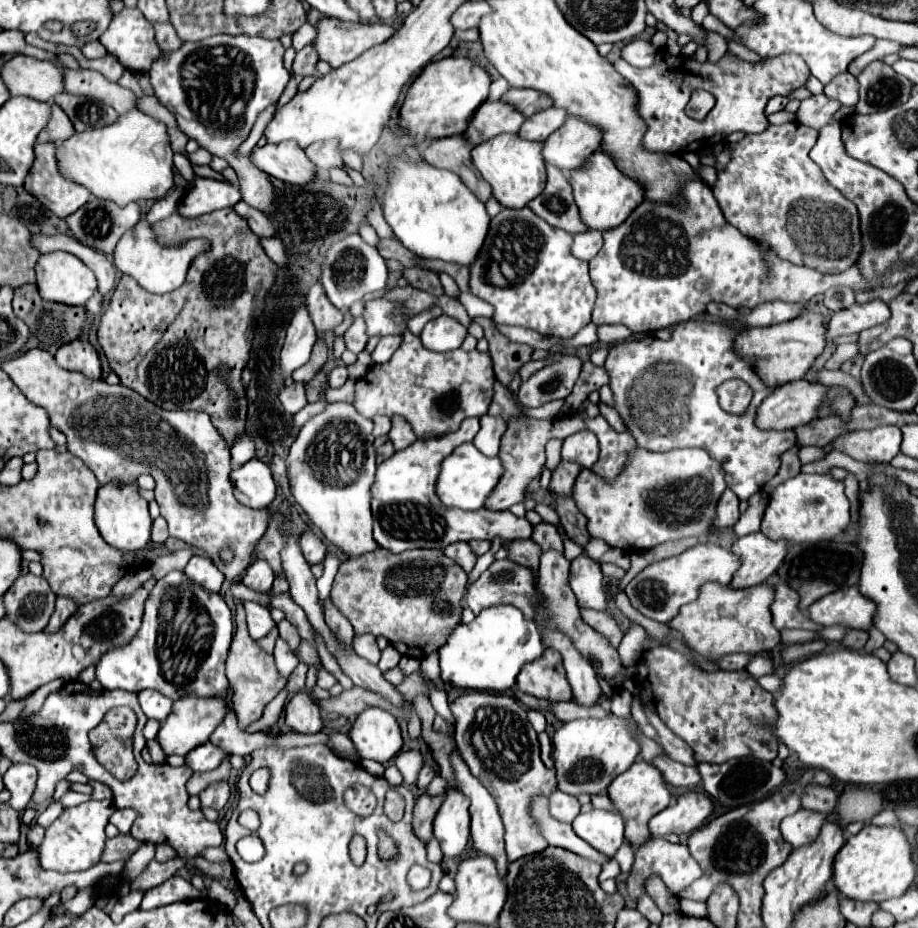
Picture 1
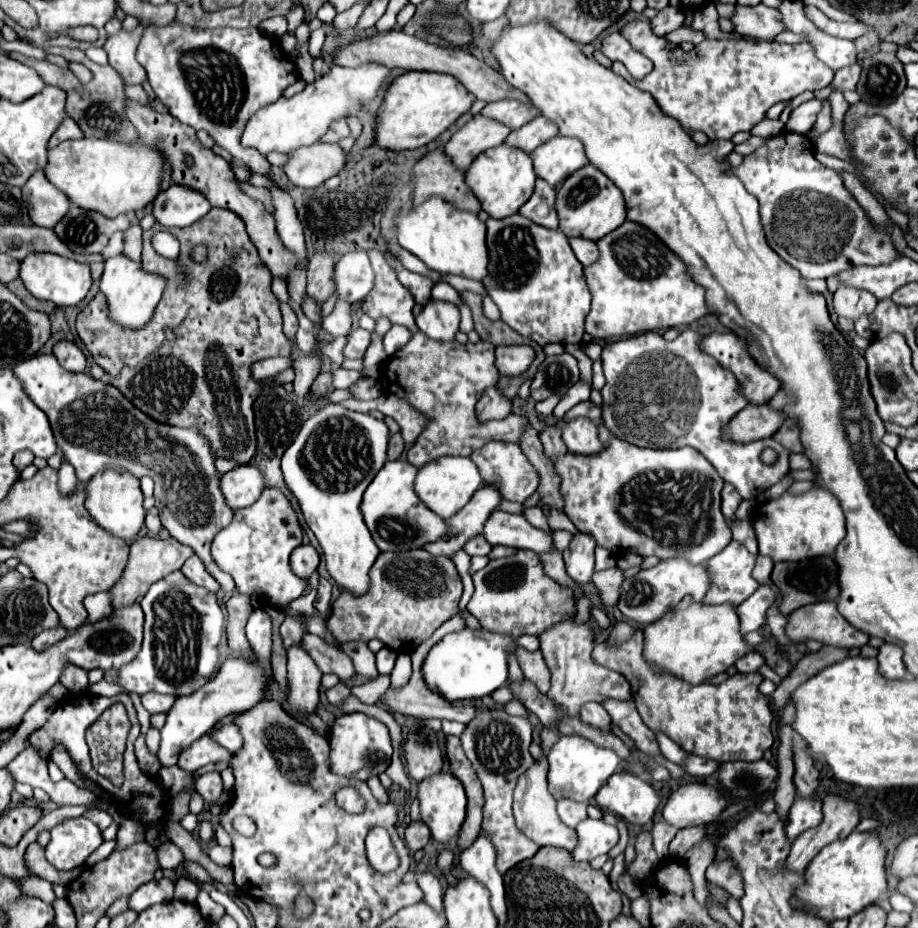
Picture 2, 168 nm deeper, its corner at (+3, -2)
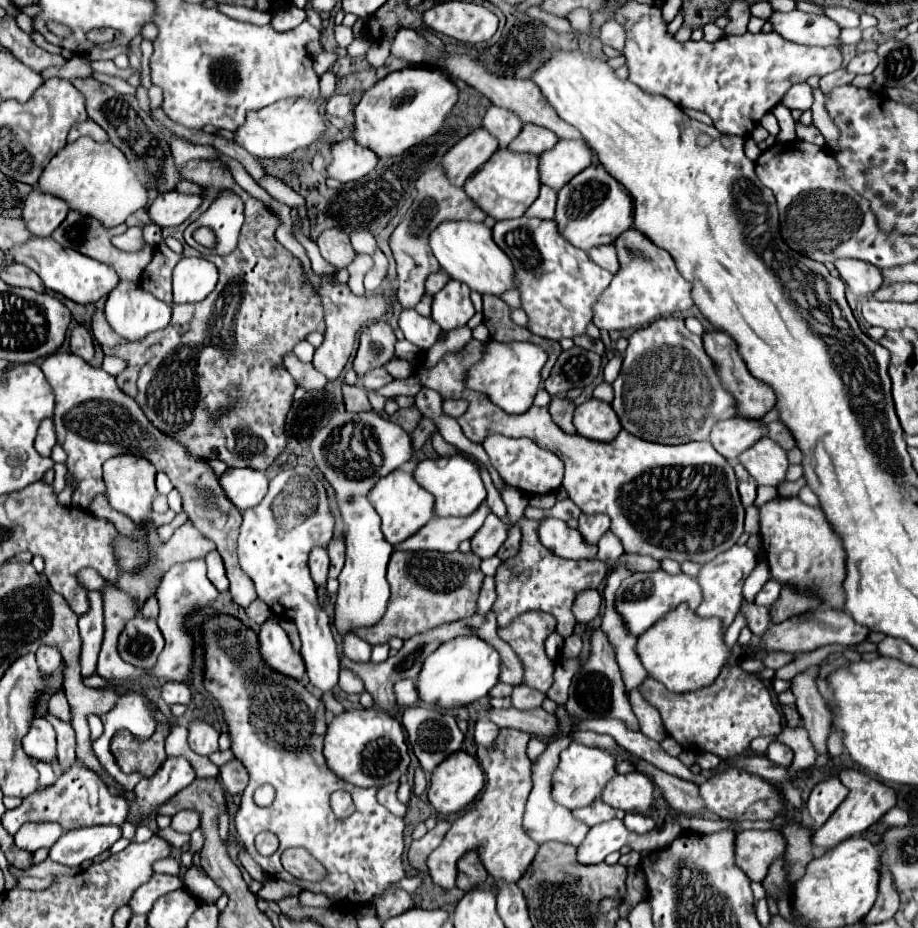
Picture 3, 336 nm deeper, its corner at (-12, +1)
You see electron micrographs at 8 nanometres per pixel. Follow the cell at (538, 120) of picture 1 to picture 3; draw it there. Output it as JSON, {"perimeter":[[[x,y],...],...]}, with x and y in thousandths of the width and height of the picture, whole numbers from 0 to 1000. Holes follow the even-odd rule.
{"perimeter":[[[572,134],[568,144],[554,155],[554,159],[559,164],[578,164],[578,166],[589,166],[598,159],[602,159],[609,153],[609,149],[605,149],[605,142],[589,138],[589,136],[581,136],[581,134]]]}

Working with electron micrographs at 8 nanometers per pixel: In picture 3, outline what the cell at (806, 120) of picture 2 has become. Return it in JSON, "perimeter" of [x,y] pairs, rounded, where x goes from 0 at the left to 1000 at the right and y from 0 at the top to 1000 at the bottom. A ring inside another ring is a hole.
{"perimeter":[[[866,91],[857,103],[853,103],[851,112],[855,112],[859,119],[883,119],[886,114],[886,99],[883,99],[883,93],[881,91]]]}

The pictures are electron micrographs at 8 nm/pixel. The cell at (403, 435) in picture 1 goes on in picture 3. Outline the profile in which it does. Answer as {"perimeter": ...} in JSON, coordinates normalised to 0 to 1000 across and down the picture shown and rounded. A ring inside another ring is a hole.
{"perimeter":[[[485,431],[483,433],[483,446],[485,448],[500,450],[507,442],[509,442],[509,433],[507,431]]]}

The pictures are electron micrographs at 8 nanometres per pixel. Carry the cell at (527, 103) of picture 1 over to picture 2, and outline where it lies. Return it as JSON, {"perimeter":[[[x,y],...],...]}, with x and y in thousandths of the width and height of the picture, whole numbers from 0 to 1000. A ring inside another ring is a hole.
{"perimeter":[[[549,107],[549,109],[538,109],[538,111],[532,111],[523,124],[532,126],[532,128],[538,128],[551,137],[558,137],[558,139],[564,139],[569,137],[571,133],[584,128],[588,122],[584,120],[584,115],[575,115],[562,107]]]}

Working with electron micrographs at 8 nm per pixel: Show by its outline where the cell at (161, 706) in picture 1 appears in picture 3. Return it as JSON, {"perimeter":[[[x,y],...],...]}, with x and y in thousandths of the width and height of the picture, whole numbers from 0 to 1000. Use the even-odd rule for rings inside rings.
{"perimeter":[[[182,735],[175,741],[175,752],[188,761],[188,759],[206,759],[208,756],[208,746],[202,737],[191,737],[191,735]]]}

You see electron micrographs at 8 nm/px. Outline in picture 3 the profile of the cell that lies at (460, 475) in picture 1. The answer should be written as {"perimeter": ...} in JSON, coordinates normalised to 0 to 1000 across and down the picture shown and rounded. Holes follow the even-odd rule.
{"perimeter":[[[502,491],[461,496],[452,504],[452,517],[474,534],[474,552],[478,556],[511,556],[531,534],[522,504]]]}

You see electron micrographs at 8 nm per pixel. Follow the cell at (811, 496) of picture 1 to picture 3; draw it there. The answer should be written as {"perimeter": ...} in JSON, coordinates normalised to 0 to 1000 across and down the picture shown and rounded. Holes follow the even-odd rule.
{"perimeter":[[[846,534],[840,541],[827,545],[827,556],[829,556],[829,582],[831,582],[831,588],[833,588],[838,608],[840,608],[840,621],[849,627],[866,629],[873,636],[890,638],[890,642],[894,642],[894,647],[901,653],[918,655],[920,638],[918,638],[916,629],[920,625],[920,591],[918,591],[918,584],[912,578],[912,573],[905,569],[905,563],[901,560],[897,547],[879,545],[870,537]]]}

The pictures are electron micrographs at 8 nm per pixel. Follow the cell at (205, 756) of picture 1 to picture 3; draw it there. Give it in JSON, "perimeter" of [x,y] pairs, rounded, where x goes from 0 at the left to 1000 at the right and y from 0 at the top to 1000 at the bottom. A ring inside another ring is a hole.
{"perimeter":[[[208,778],[206,782],[206,804],[210,810],[219,813],[219,815],[228,815],[232,810],[239,808],[239,802],[236,802],[236,795],[239,795],[239,789],[223,780],[223,778]]]}

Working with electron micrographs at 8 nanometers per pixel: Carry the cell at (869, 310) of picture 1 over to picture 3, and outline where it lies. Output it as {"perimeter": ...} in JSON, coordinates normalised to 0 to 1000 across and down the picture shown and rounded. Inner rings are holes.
{"perimeter":[[[912,280],[910,282],[916,300],[936,321],[953,321],[953,315],[960,310],[962,300],[960,291],[938,282],[938,280]]]}

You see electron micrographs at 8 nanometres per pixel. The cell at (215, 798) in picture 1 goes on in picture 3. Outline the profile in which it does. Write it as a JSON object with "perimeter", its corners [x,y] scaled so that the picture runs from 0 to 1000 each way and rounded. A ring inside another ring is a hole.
{"perimeter":[[[252,819],[239,828],[239,843],[245,853],[263,856],[269,847],[269,830],[260,819]]]}

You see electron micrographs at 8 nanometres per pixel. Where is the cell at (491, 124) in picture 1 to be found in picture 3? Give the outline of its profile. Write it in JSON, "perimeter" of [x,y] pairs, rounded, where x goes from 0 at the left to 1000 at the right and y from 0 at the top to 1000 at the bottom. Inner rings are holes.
{"perimeter":[[[517,138],[517,142],[509,144],[504,151],[500,151],[485,168],[483,168],[483,181],[487,183],[487,192],[496,200],[504,200],[507,194],[520,185],[524,177],[528,177],[535,166],[544,159],[544,151],[535,147],[528,138]]]}

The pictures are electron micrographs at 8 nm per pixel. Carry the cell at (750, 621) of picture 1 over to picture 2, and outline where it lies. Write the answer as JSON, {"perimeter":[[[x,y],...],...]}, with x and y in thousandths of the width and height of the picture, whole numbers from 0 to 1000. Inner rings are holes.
{"perimeter":[[[745,643],[732,658],[723,661],[717,669],[704,673],[702,682],[702,710],[715,725],[739,727],[743,734],[760,738],[769,732],[791,723],[819,697],[806,684],[806,667],[797,652],[765,652]]]}

